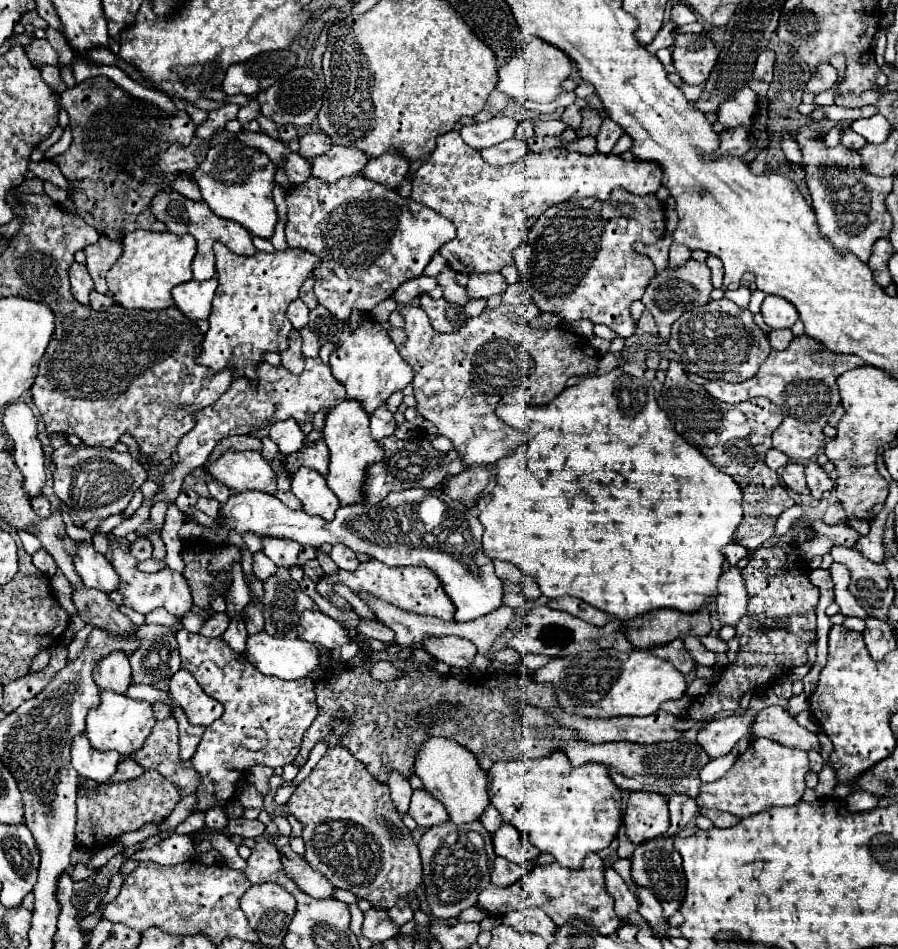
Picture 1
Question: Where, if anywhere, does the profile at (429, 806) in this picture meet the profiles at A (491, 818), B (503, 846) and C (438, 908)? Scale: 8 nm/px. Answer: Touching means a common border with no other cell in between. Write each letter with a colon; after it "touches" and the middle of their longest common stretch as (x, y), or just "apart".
A: apart
B: apart
C: touches (436, 825)

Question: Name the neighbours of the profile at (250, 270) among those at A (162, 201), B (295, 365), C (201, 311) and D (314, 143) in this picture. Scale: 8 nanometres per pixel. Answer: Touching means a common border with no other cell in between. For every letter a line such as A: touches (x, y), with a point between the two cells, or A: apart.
A: touches (230, 251)
B: touches (287, 341)
C: touches (213, 297)
D: apart

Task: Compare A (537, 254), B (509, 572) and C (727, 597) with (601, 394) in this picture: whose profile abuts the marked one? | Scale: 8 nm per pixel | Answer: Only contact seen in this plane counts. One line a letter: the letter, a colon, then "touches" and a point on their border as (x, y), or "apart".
A: apart
B: touches (512, 563)
C: touches (717, 587)

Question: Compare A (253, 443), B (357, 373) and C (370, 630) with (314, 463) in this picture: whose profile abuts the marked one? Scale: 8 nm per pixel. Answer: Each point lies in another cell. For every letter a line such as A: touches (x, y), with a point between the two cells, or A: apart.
A: apart
B: apart
C: apart

